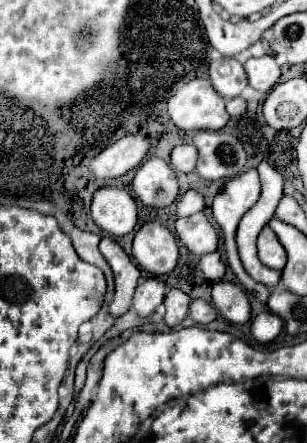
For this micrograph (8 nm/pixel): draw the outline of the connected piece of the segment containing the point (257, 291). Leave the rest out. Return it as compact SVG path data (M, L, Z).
M249 169L247 173L243 173L243 175L239 175L239 177L233 177L233 179L229 179L229 181L223 185L223 189L221 189L221 191L215 195L215 199L213 199L211 209L213 209L213 219L215 219L217 225L223 229L223 243L225 243L227 263L229 263L229 267L233 269L233 273L237 275L237 279L243 283L243 287L245 287L249 293L253 293L253 297L255 297L257 301L265 303L265 301L269 299L269 287L265 287L263 283L255 281L255 279L245 271L245 267L243 267L243 263L241 263L241 259L239 259L239 255L237 255L237 245L235 245L237 225L239 225L241 217L245 215L245 211L251 209L251 207L255 205L255 201L259 199L259 193L261 193L259 175L257 175L255 169Z

